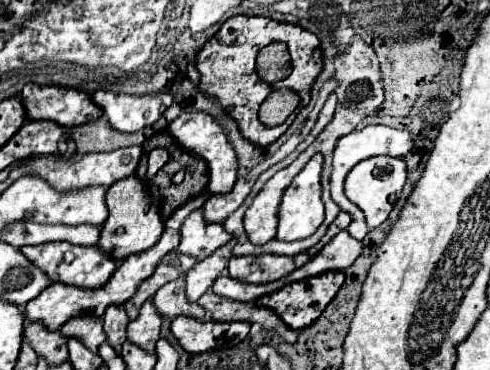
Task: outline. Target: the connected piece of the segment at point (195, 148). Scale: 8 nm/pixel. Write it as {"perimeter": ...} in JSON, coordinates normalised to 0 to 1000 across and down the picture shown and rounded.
{"perimeter":[[[414,300],[373,305],[345,338],[345,359],[365,381],[369,397],[410,419],[422,435],[422,446],[427,446],[422,516],[431,516],[431,522],[463,522],[463,516],[476,511],[476,500],[484,489],[484,457],[488,457],[484,419],[476,408],[476,392],[471,392],[467,370],[463,370],[463,349],[451,343],[451,332],[435,311],[414,305]]]}

